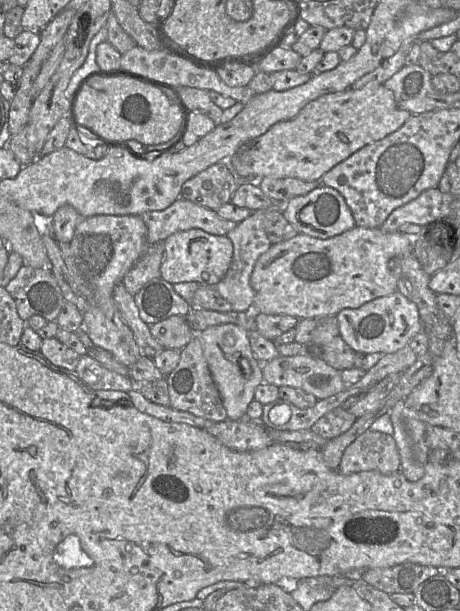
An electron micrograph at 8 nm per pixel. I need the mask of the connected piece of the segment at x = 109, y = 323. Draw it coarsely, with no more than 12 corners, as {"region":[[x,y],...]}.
{"region":[[139,215],[81,219],[83,328],[127,367],[141,353],[113,299],[148,247]]}

